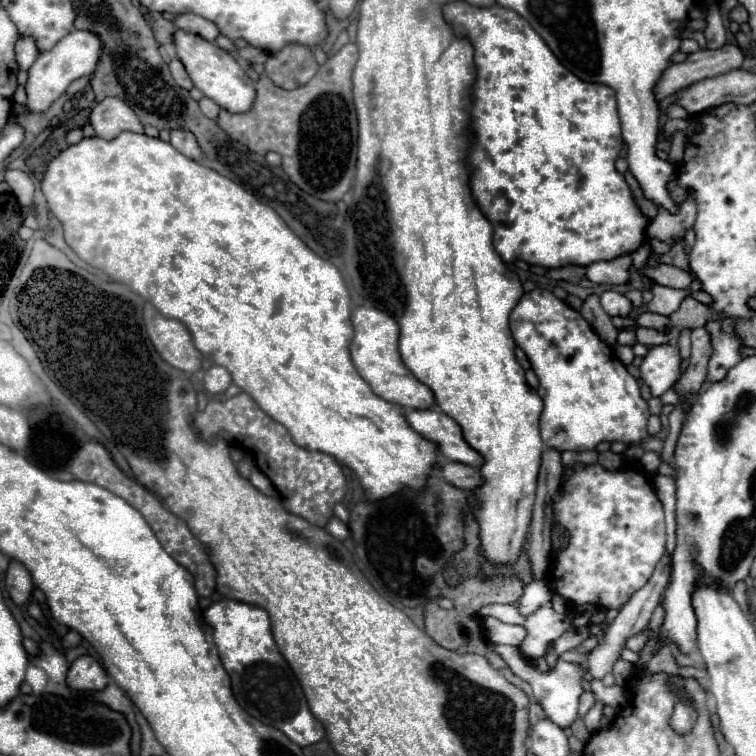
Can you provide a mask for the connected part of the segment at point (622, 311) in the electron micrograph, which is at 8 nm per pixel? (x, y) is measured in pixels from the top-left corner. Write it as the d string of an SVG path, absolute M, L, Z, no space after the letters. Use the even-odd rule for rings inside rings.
M606 290L600 296L600 302L608 316L628 316L632 312L632 302L624 294L618 294L614 290Z

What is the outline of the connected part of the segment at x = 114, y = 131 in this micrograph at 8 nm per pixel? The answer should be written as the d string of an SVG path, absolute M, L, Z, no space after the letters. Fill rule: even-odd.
M104 98L92 108L90 114L90 124L96 130L96 136L104 140L116 138L120 132L130 130L130 132L144 132L138 116L124 104L122 100L116 98Z

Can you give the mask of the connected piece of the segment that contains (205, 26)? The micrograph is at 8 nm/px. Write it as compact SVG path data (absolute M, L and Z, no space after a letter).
M180 14L180 16L176 16L174 18L174 26L184 30L184 32L198 34L208 42L214 42L214 38L220 34L218 28L210 20L206 20L202 16L196 16L196 14Z

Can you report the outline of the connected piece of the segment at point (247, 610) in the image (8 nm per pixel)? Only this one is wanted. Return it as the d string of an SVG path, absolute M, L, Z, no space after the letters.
M224 598L204 610L204 620L214 630L214 642L218 646L220 660L232 678L232 690L240 706L264 724L280 728L292 742L300 746L320 742L326 730L322 722L310 712L296 676L292 674L284 656L278 652L278 646L272 638L268 612L260 606Z

